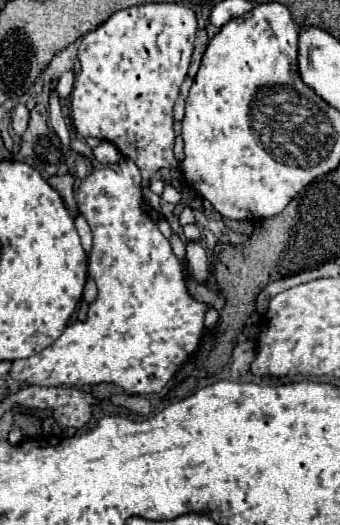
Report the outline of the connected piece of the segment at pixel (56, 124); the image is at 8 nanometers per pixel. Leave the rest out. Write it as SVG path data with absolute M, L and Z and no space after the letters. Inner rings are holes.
M55 89L49 95L49 121L51 121L51 127L55 129L55 133L59 135L61 143L69 145L69 131L65 127L65 119L61 113L61 101L59 101L59 95Z

